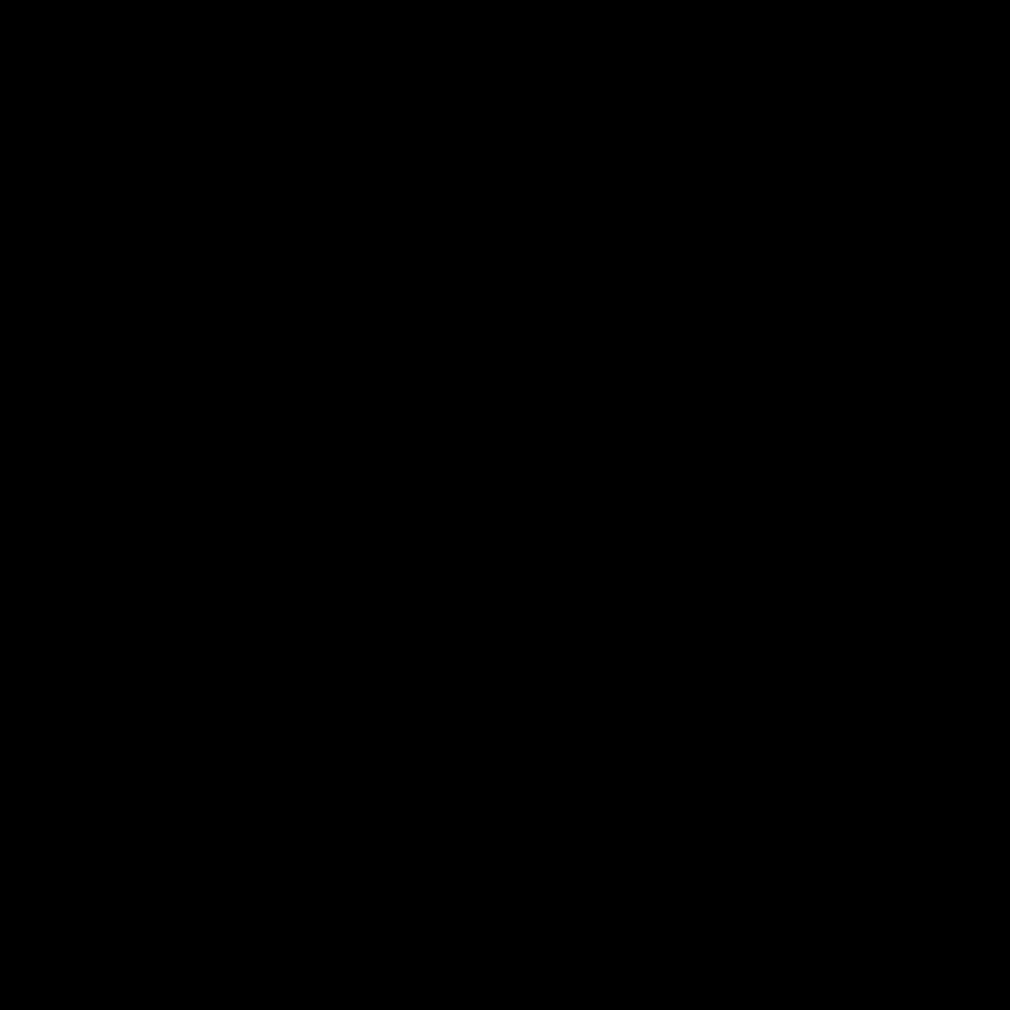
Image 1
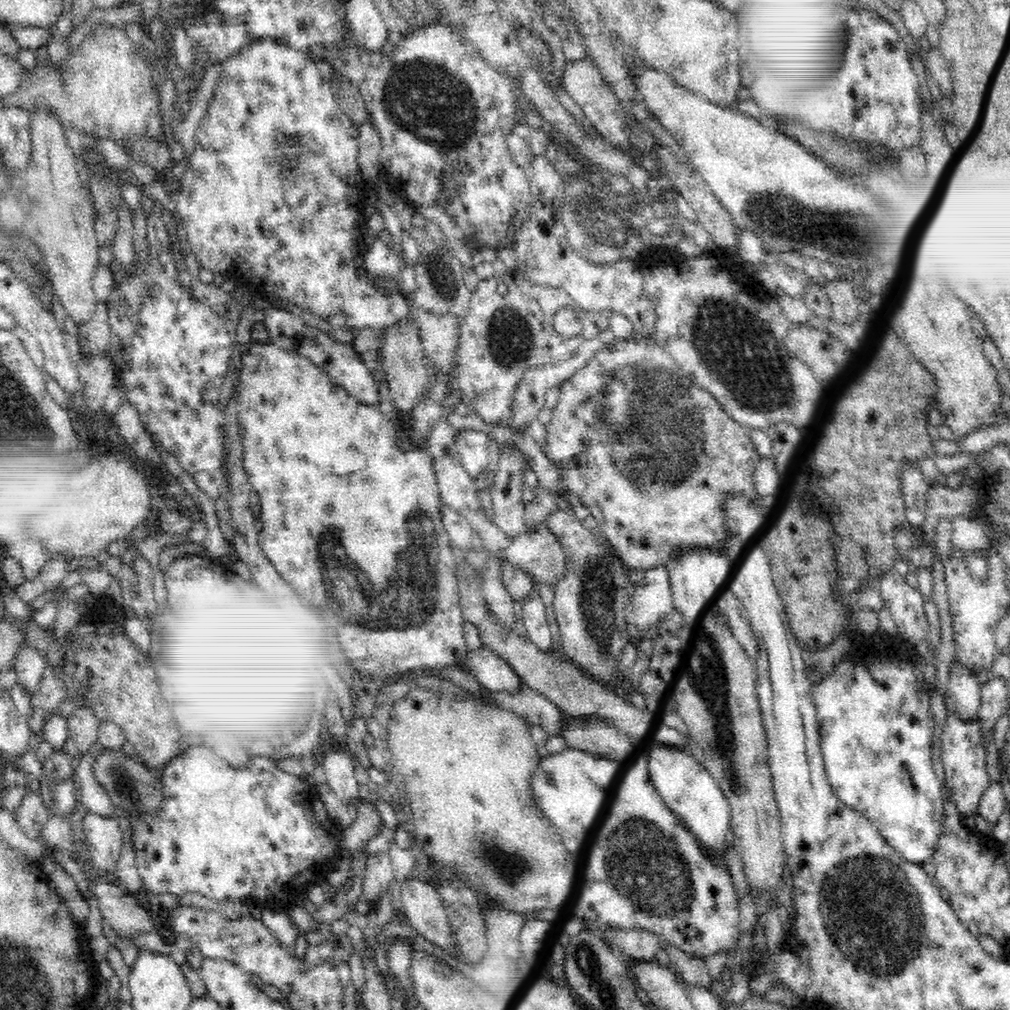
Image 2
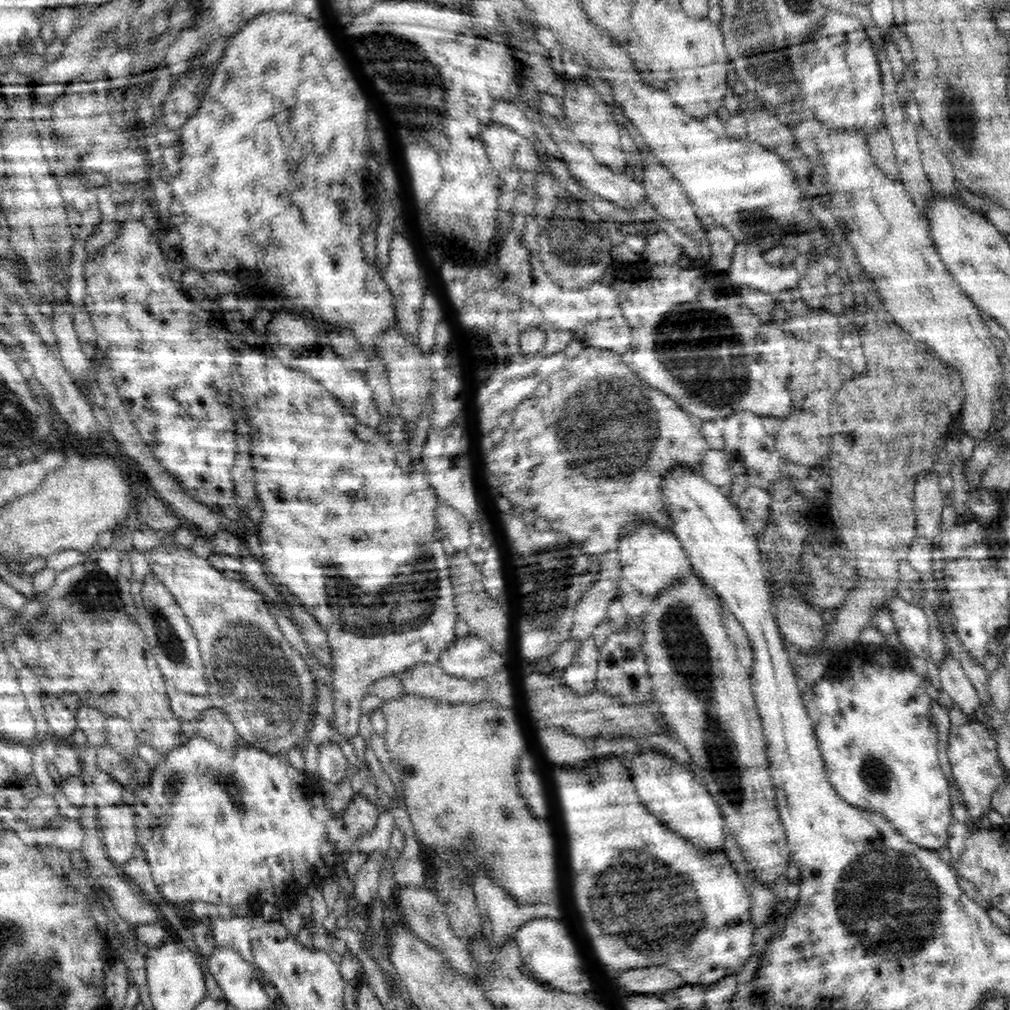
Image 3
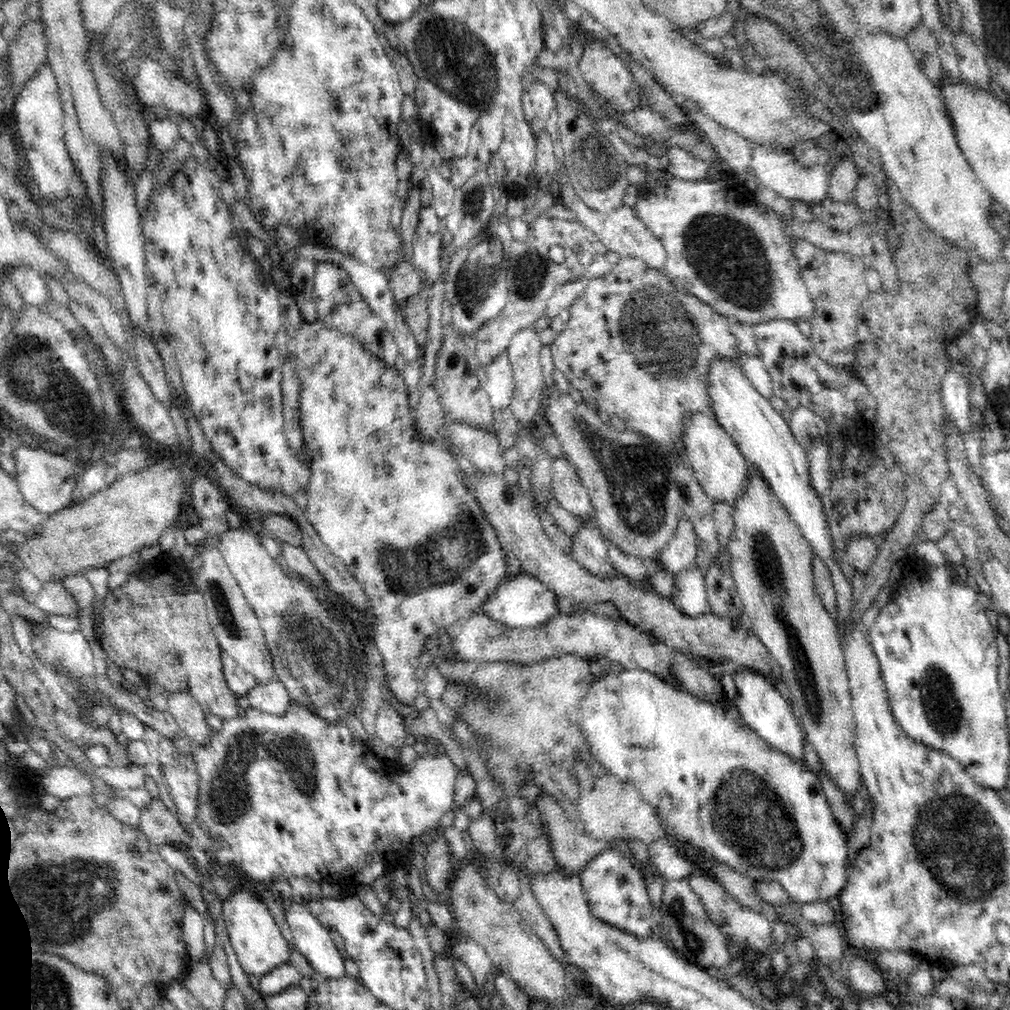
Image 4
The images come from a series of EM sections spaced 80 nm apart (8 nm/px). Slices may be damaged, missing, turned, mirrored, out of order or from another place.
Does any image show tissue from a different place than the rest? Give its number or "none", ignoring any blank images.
none

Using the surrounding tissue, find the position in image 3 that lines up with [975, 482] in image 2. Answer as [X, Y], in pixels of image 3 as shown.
[989, 502]

